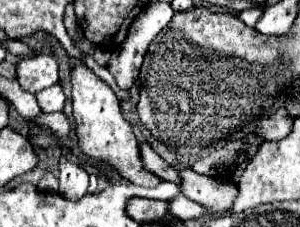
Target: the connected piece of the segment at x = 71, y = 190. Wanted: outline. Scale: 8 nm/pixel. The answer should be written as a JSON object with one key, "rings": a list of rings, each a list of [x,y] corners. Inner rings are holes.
{"rings":[[[69,159],[59,163],[59,193],[71,201],[79,201],[87,195],[90,175]]]}

